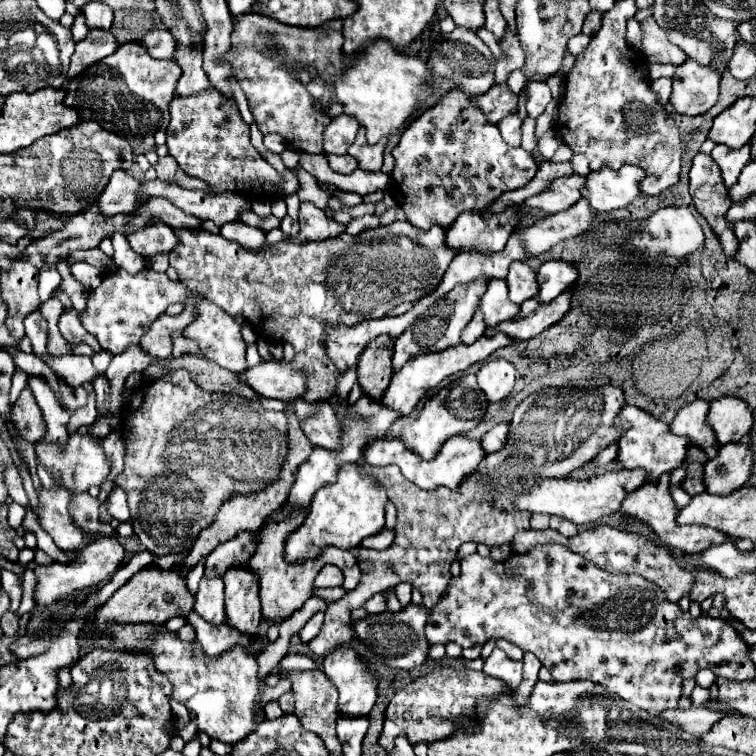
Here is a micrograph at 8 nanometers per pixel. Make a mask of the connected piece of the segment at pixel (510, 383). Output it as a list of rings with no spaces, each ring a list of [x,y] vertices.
[[[494,359],[484,363],[476,375],[478,375],[478,385],[484,391],[486,399],[490,403],[498,403],[506,395],[510,395],[516,379],[516,369],[506,359]]]

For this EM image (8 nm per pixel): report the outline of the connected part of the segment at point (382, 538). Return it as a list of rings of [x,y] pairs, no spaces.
[[[382,529],[380,533],[376,533],[376,537],[366,537],[364,545],[360,545],[362,549],[386,549],[394,539],[394,533],[388,529]]]

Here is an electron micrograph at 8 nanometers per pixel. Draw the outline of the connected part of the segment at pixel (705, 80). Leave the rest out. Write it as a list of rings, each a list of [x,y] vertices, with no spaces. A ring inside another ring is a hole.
[[[684,61],[672,77],[670,103],[682,115],[702,115],[718,99],[720,73],[698,61]]]

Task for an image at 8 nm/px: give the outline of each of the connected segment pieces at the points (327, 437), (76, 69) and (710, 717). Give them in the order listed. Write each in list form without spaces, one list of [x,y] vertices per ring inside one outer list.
[[[330,403],[322,405],[318,417],[304,421],[302,431],[306,433],[314,447],[322,447],[328,451],[336,451],[340,447],[340,427],[336,423]]]
[[[88,29],[88,35],[84,41],[76,43],[76,51],[72,55],[70,61],[70,69],[68,69],[68,77],[74,77],[78,73],[82,73],[86,67],[98,63],[100,59],[112,55],[116,51],[118,43],[116,37],[106,31],[106,29]]]
[[[690,707],[686,711],[680,711],[680,709],[664,711],[662,719],[672,723],[680,731],[686,731],[694,737],[700,737],[702,733],[706,733],[712,727],[712,723],[722,719],[722,713],[716,713],[708,707]]]

